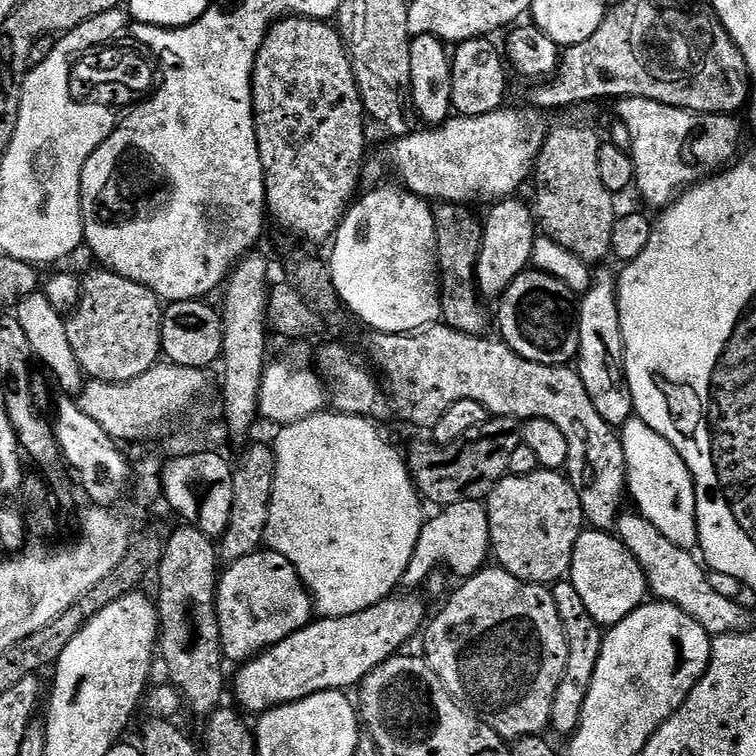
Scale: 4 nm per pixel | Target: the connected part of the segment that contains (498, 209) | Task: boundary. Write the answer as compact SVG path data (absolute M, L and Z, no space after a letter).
M505 198L493 203L488 212L488 221L482 224L480 238L480 256L476 260L476 286L481 297L493 296L499 298L504 291L529 267L532 260L532 247L536 244L538 224L534 212L520 198Z

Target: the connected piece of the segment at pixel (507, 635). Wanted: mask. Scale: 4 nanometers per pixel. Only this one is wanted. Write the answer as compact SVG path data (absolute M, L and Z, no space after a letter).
M499 566L483 567L460 586L445 602L444 609L433 620L431 617L423 629L424 659L434 674L438 674L448 693L503 736L505 741L515 742L523 736L541 735L545 731L543 728L551 725L554 694L558 694L568 657L566 634L551 591L543 584L522 582Z

